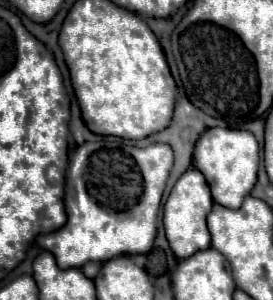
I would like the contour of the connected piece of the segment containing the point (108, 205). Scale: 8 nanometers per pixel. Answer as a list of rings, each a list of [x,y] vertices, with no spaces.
[[[118,138],[102,142],[86,142],[72,154],[66,174],[66,214],[68,222],[50,234],[36,238],[38,246],[54,254],[60,268],[82,268],[86,262],[108,262],[124,254],[146,254],[152,250],[156,238],[156,218],[166,180],[174,162],[172,148],[166,144],[152,144],[146,148],[126,146]]]

